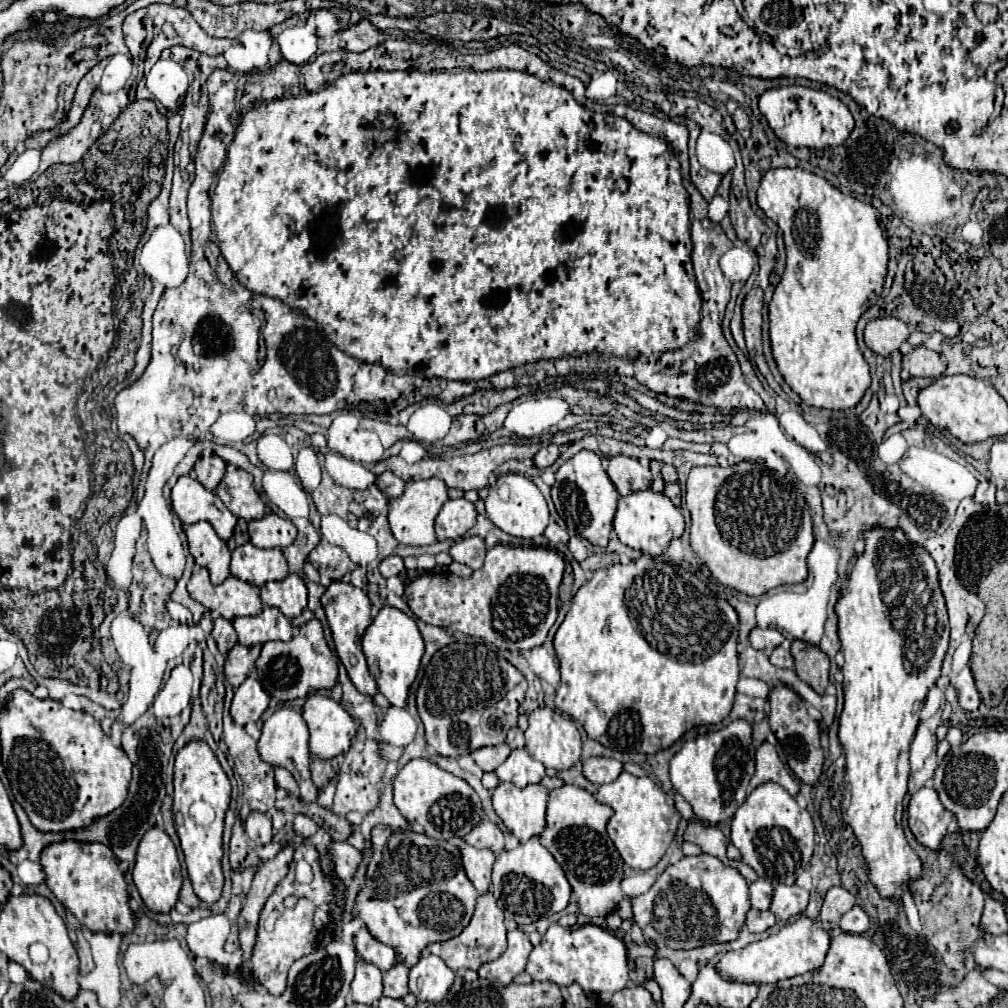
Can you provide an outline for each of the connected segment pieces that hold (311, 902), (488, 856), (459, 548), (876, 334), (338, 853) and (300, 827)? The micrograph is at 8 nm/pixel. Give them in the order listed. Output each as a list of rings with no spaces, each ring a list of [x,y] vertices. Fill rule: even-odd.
[[[293,860],[291,866],[289,866],[289,874],[275,888],[275,892],[269,896],[269,900],[267,900],[267,904],[261,912],[257,929],[257,942],[255,942],[253,958],[251,958],[253,976],[273,996],[283,994],[289,966],[295,960],[299,960],[301,956],[311,954],[315,950],[315,938],[317,938],[319,932],[313,926],[313,912],[315,912],[317,906],[321,906],[321,904],[325,904],[333,898],[333,884],[327,876],[323,876],[319,872],[319,866],[313,866],[313,882],[311,884],[301,884],[301,882],[295,880],[295,864],[297,862]],[[291,894],[299,896],[301,900],[293,908],[287,908],[283,904],[283,900]]]
[[[461,844],[459,848],[467,878],[473,882],[479,894],[487,892],[491,886],[491,868],[495,862],[495,854],[491,850],[477,850],[469,844]]]
[[[473,536],[473,538],[463,538],[463,540],[455,542],[455,544],[451,546],[449,554],[453,556],[455,562],[461,562],[461,564],[467,564],[467,566],[473,568],[473,570],[479,570],[479,568],[483,566],[487,548],[485,548],[483,538]]]
[[[899,318],[871,320],[865,328],[865,344],[879,356],[891,356],[909,338],[907,324]]]
[[[333,840],[329,844],[329,852],[333,858],[333,866],[335,866],[335,874],[339,880],[347,882],[353,878],[359,862],[361,862],[361,854],[359,850],[355,850],[351,844],[347,842],[337,842]]]
[[[297,814],[297,816],[295,816],[295,820],[293,820],[293,830],[295,830],[299,836],[303,836],[303,838],[313,836],[313,834],[317,832],[317,828],[319,828],[319,826],[317,826],[309,816]]]

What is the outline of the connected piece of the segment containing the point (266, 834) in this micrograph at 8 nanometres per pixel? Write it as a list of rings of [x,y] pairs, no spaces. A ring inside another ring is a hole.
[[[253,812],[247,822],[245,822],[245,832],[247,836],[251,838],[251,842],[255,846],[265,846],[273,840],[273,826],[271,826],[271,820],[261,814],[261,812]]]

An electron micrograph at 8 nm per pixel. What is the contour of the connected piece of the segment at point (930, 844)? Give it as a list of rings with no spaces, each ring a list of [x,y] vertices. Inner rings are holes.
[[[921,788],[909,802],[909,828],[919,844],[929,850],[939,850],[947,826],[953,822],[949,810],[943,808],[933,788]]]

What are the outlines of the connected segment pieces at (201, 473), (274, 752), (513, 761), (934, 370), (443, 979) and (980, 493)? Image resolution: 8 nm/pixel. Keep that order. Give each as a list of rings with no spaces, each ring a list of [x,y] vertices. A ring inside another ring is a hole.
[[[211,454],[211,456],[201,456],[197,462],[195,462],[195,474],[197,474],[197,480],[207,488],[207,490],[215,490],[217,484],[221,482],[223,474],[225,474],[225,462]]]
[[[281,708],[271,718],[265,720],[263,732],[259,738],[259,756],[263,762],[267,762],[271,766],[287,768],[295,776],[299,790],[301,790],[301,800],[305,800],[305,802],[317,800],[317,788],[311,782],[311,772],[309,772],[309,764],[311,764],[309,732],[307,732],[307,724],[299,712],[295,712],[291,708]]]
[[[517,748],[495,774],[501,782],[513,782],[517,788],[525,788],[529,784],[539,784],[545,778],[545,766],[533,760],[525,748]]]
[[[919,346],[911,354],[903,356],[903,370],[913,378],[939,378],[945,370],[945,364],[935,350]]]
[[[427,954],[409,970],[409,990],[419,1002],[441,1002],[447,998],[453,978],[453,972],[439,956]]]
[[[989,480],[979,482],[977,492],[975,492],[973,500],[975,500],[977,504],[985,504],[985,506],[987,506],[987,504],[991,504],[991,502],[995,502],[995,484],[993,484],[993,482],[989,482]]]

